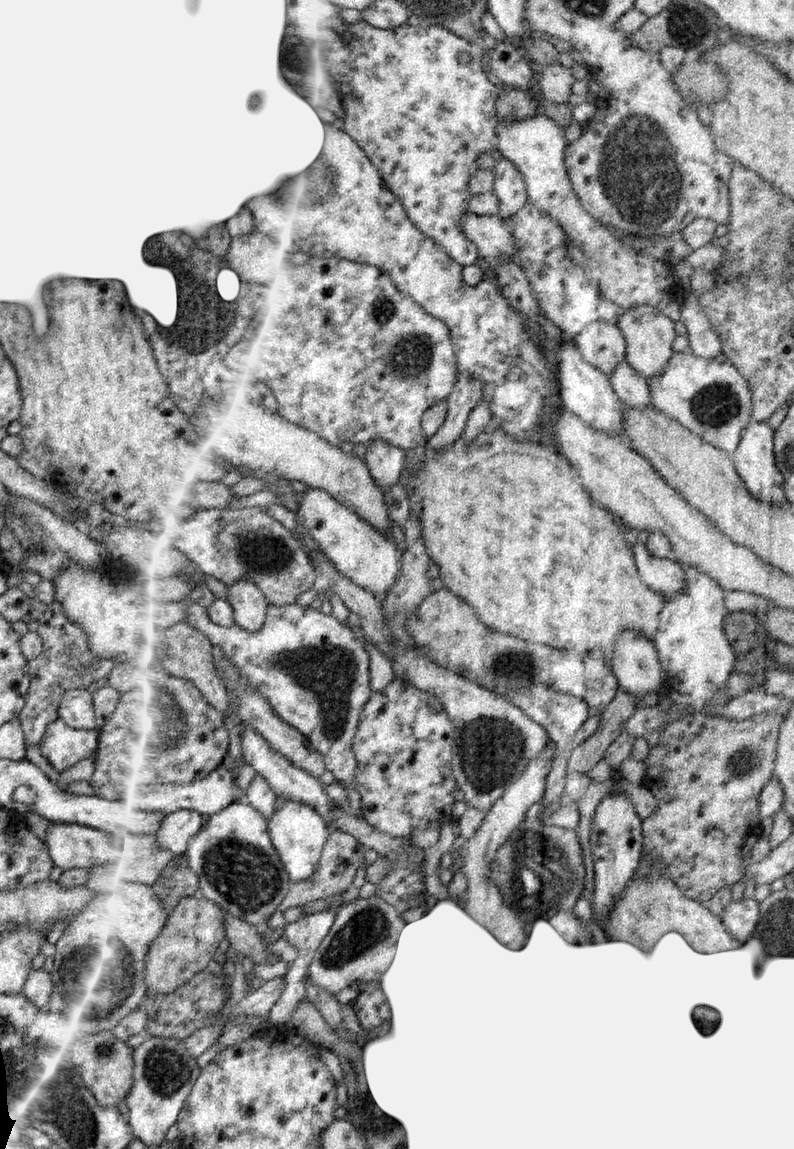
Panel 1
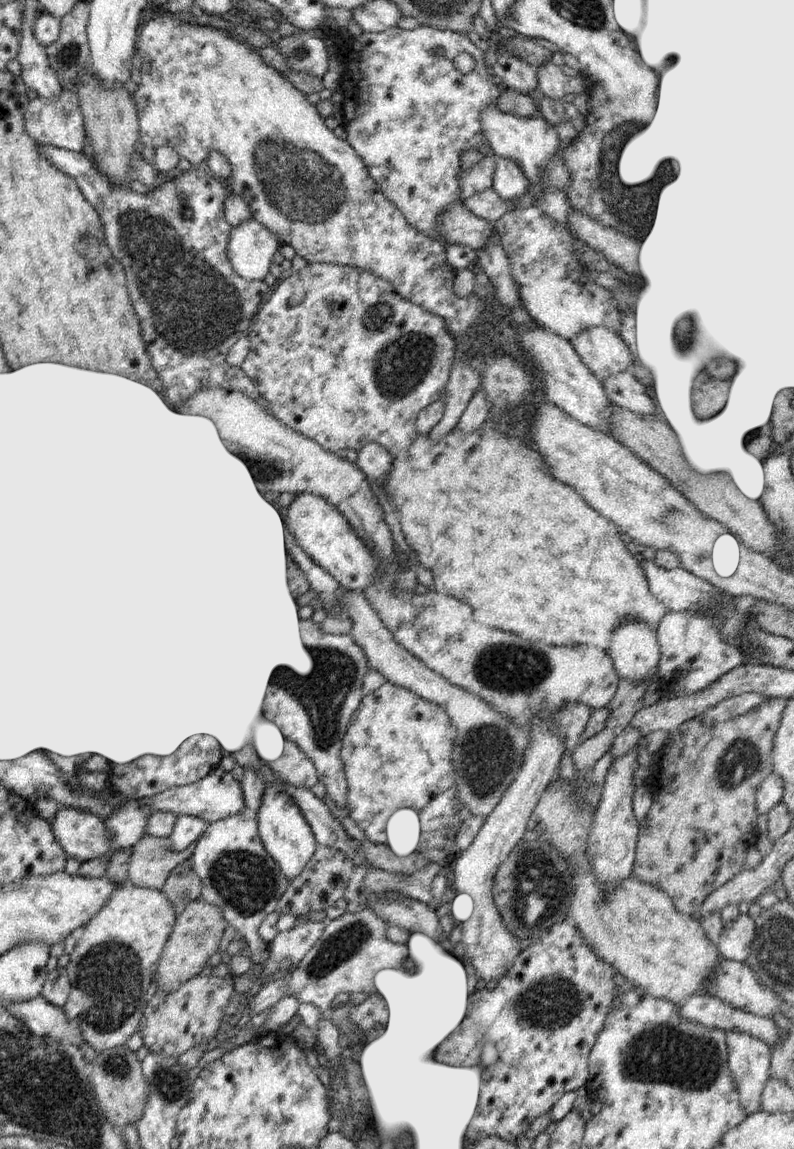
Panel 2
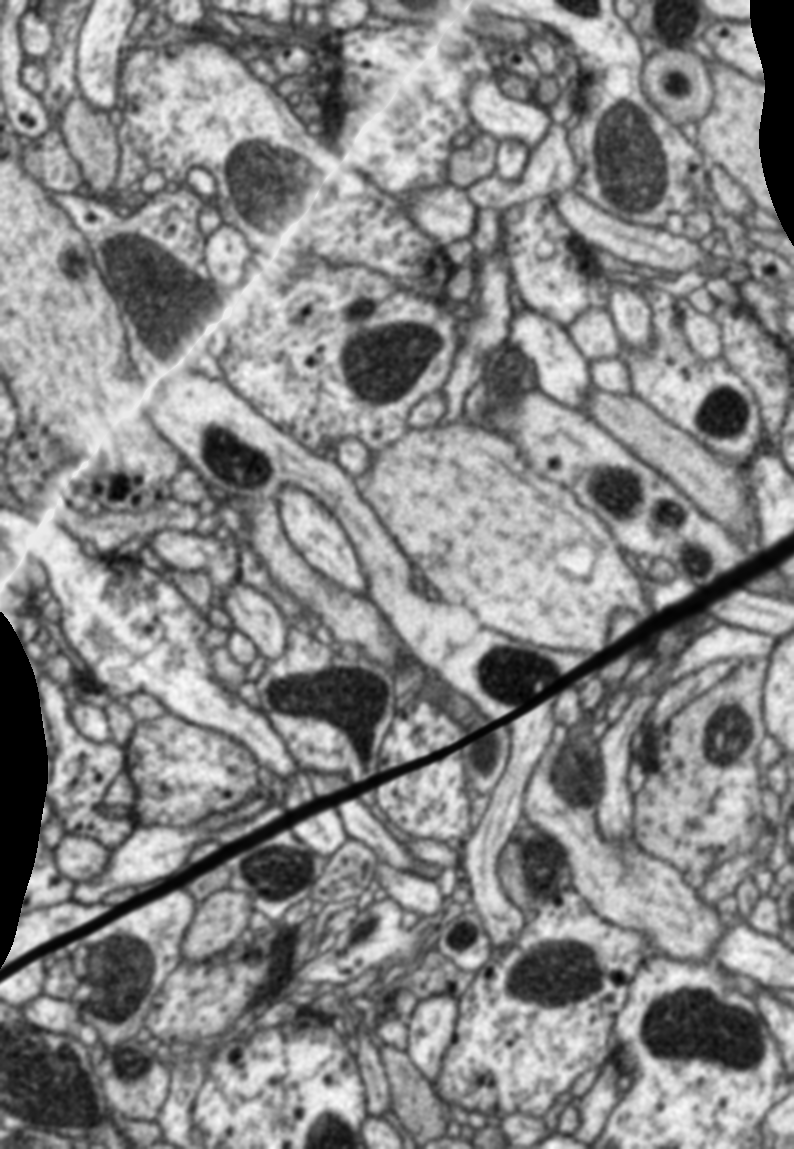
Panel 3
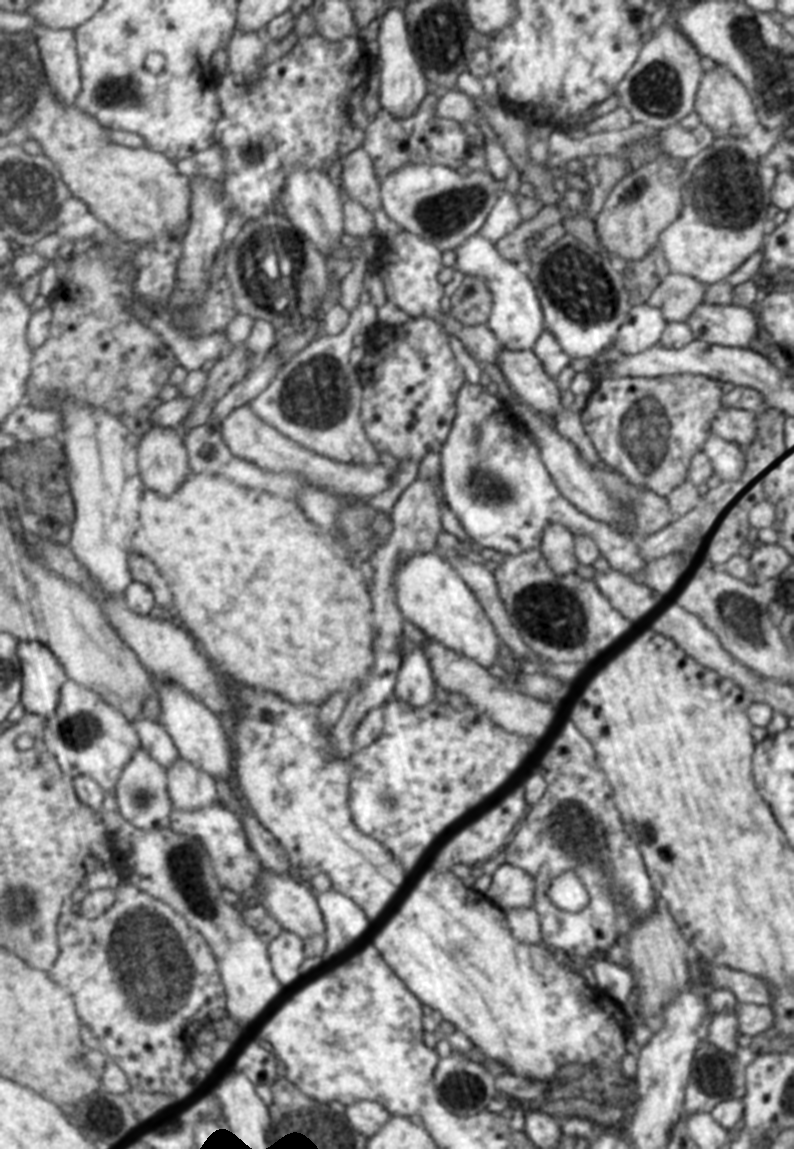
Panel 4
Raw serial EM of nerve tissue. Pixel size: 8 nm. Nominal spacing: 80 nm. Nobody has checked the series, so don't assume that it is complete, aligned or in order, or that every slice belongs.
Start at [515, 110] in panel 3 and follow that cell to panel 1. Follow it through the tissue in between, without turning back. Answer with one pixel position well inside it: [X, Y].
[628, 280]

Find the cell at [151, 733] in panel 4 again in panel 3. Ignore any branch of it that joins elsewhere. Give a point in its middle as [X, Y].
[612, 377]

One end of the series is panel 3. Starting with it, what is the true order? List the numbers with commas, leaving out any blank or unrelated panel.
3, 2, 1, 4

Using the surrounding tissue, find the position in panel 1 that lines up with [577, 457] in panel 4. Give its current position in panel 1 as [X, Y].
[233, 704]

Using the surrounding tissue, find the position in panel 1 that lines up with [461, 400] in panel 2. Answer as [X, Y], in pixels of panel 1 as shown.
[470, 396]

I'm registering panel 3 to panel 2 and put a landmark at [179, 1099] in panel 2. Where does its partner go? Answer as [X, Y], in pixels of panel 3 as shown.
[200, 1083]

